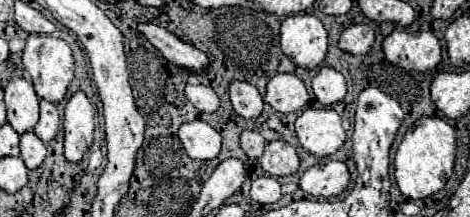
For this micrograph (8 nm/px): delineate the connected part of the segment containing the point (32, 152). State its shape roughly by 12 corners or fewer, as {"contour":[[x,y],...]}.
{"contour":[[35,132],[21,136],[21,158],[27,168],[45,160],[45,144]]}

